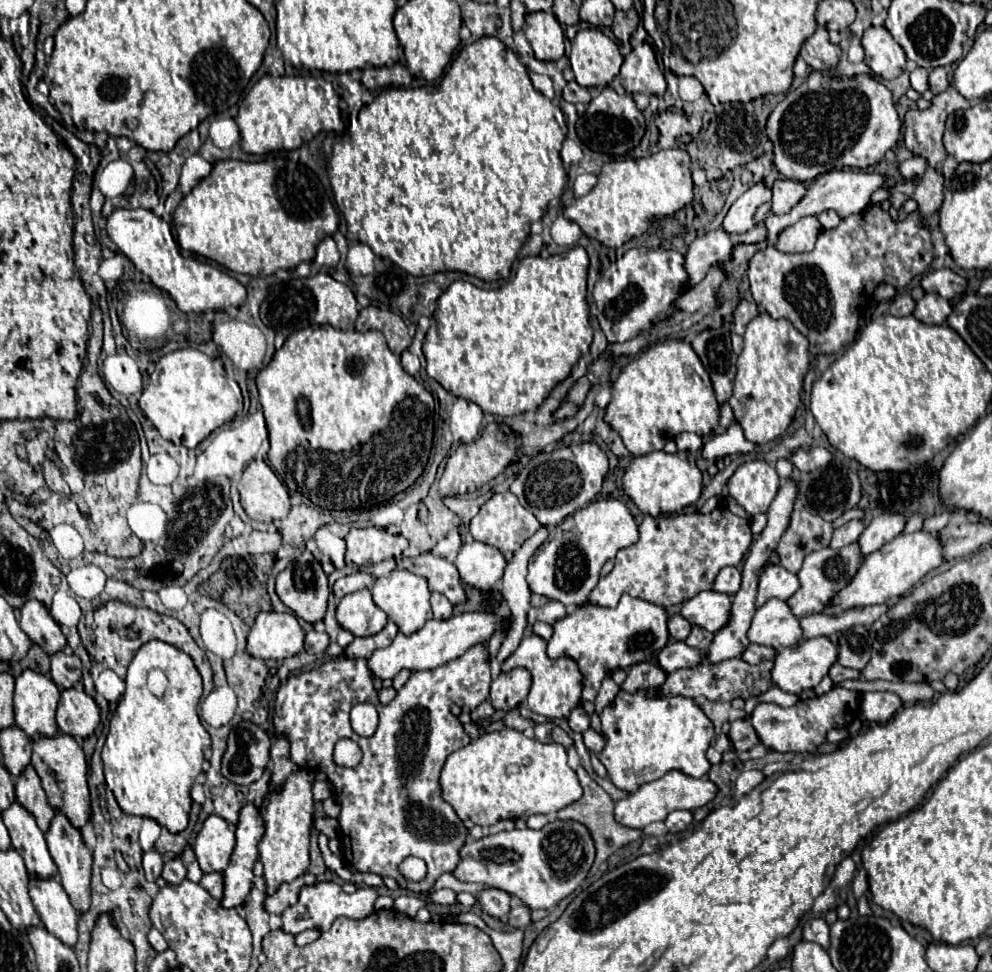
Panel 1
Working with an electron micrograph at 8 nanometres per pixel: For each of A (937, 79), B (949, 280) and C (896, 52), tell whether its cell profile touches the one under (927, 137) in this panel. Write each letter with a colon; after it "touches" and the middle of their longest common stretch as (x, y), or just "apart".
A: touches (942, 91)
B: apart
C: apart

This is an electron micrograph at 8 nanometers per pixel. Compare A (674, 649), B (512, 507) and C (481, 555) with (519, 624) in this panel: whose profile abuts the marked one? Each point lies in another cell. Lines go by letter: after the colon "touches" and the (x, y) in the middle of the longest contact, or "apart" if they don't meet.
A: apart
B: touches (528, 537)
C: touches (502, 574)

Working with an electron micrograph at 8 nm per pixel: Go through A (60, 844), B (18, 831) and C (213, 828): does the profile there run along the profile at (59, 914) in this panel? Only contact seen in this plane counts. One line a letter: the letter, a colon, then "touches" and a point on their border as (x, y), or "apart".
A: touches (67, 894)
B: touches (42, 877)
C: apart

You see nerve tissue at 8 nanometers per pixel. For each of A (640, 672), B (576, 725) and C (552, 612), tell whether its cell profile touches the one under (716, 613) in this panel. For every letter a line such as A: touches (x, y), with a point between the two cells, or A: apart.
A: apart
B: apart
C: apart

